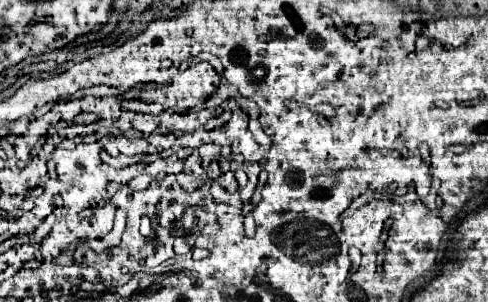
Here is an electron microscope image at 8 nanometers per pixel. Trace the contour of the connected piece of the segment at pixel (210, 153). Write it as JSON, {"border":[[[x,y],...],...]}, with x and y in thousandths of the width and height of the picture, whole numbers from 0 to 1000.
{"border":[[[430,474],[410,483],[408,513],[418,560],[424,560],[432,533],[443,526],[449,513],[451,523],[445,533],[451,533],[455,526],[467,526],[467,517],[457,510],[455,503],[451,510],[451,500],[453,500],[453,483],[447,477]]]}

